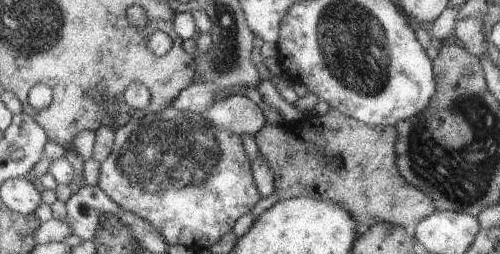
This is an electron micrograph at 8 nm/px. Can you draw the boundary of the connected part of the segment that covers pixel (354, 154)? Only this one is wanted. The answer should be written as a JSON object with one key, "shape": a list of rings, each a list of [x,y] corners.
{"shape":[[[331,108],[322,116],[304,113],[301,122],[273,124],[267,122],[261,130],[254,134],[261,158],[269,166],[273,175],[277,200],[297,198],[304,194],[309,198],[329,200],[333,204],[343,206],[357,222],[358,233],[365,232],[370,223],[389,223],[411,230],[420,220],[433,214],[433,200],[423,194],[419,188],[411,186],[401,176],[395,164],[395,142],[397,130],[392,126],[365,125],[354,118],[345,116]]]}

